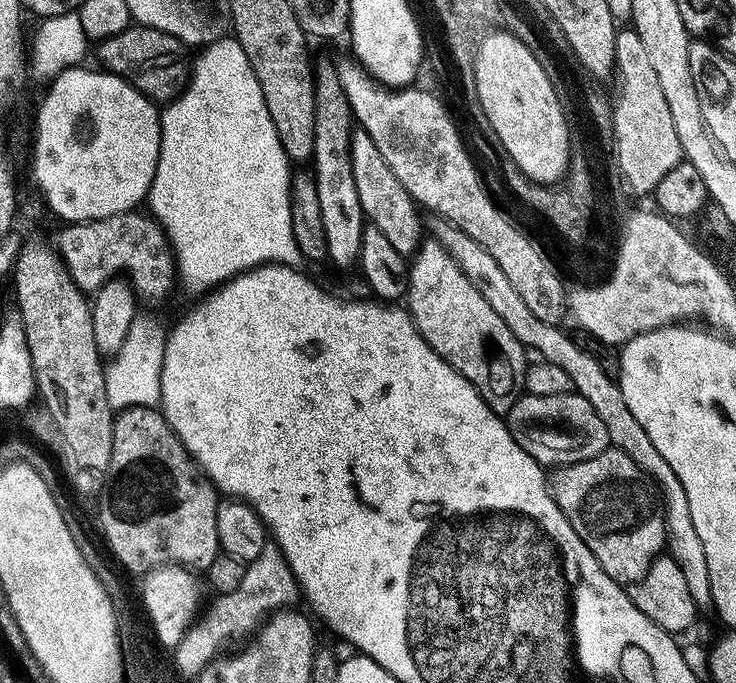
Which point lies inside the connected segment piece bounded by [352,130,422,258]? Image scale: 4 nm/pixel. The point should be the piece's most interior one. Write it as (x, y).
(387, 206)

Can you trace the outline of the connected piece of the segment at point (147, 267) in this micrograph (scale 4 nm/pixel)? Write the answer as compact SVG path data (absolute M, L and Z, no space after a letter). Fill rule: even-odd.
M140 210L108 216L105 220L69 223L61 230L60 237L55 237L54 244L72 280L85 294L95 294L105 283L123 274L137 297L160 300L178 280L174 249L164 229Z

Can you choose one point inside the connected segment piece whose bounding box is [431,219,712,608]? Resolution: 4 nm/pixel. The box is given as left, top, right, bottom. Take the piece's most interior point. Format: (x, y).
(682, 543)

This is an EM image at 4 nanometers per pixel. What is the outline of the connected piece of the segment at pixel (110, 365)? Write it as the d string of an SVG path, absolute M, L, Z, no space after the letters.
M137 318L133 322L125 344L111 357L104 369L106 398L113 410L146 408L159 401L164 342L165 337L156 336L156 328L150 321Z

